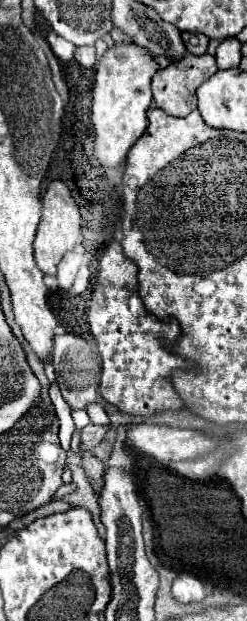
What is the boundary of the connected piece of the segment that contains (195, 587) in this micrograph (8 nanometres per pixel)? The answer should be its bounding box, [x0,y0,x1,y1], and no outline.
[173,572,205,602]

